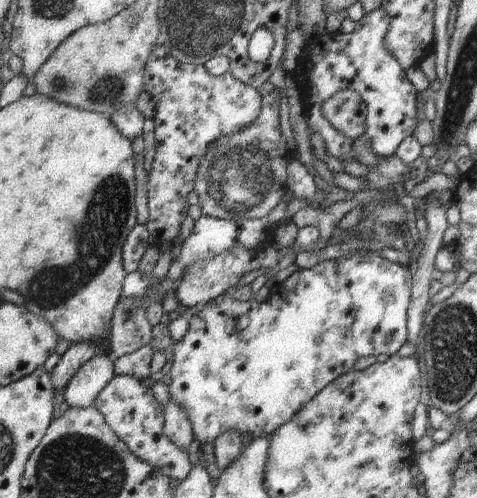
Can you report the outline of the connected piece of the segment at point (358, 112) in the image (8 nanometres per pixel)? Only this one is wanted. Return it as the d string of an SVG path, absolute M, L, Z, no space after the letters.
M346 88L336 92L324 101L322 112L332 128L337 128L346 138L356 140L364 134L367 106L356 91Z

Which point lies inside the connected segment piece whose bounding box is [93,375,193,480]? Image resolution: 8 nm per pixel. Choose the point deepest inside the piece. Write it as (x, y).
(130, 408)

